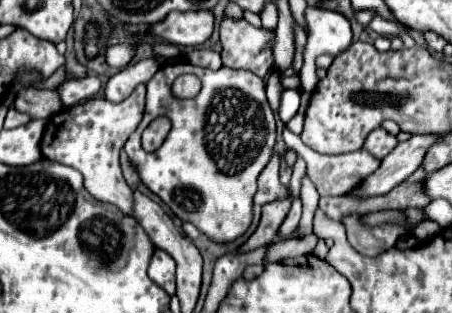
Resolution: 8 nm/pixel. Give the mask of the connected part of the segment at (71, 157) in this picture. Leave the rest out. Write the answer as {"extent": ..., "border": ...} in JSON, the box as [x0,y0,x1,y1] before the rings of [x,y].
{"extent":[41,83,145,217],"border":[[[145,83],[137,85],[131,97],[121,103],[111,103],[107,99],[97,97],[89,99],[83,105],[69,107],[49,119],[41,141],[41,151],[47,159],[77,169],[83,175],[85,189],[91,193],[93,199],[97,199],[99,203],[111,203],[123,215],[133,217],[133,191],[123,179],[119,153],[129,135],[133,133],[133,129],[139,125],[143,111]]]}

